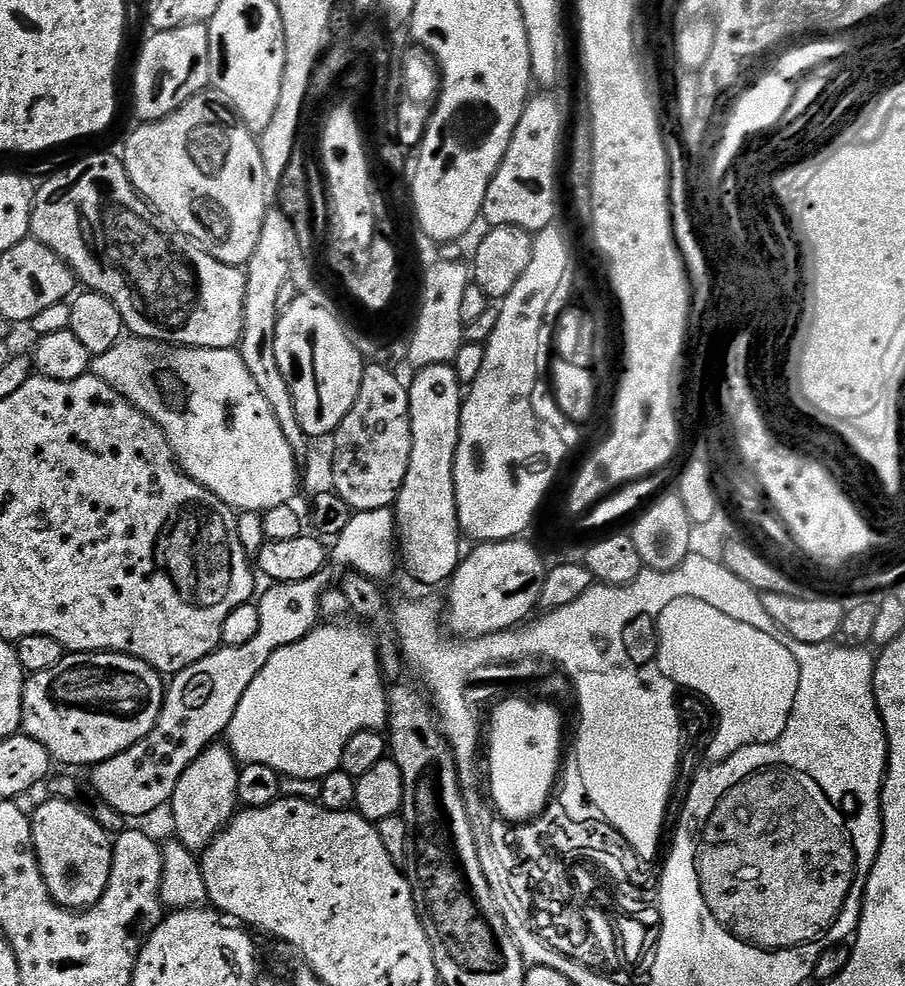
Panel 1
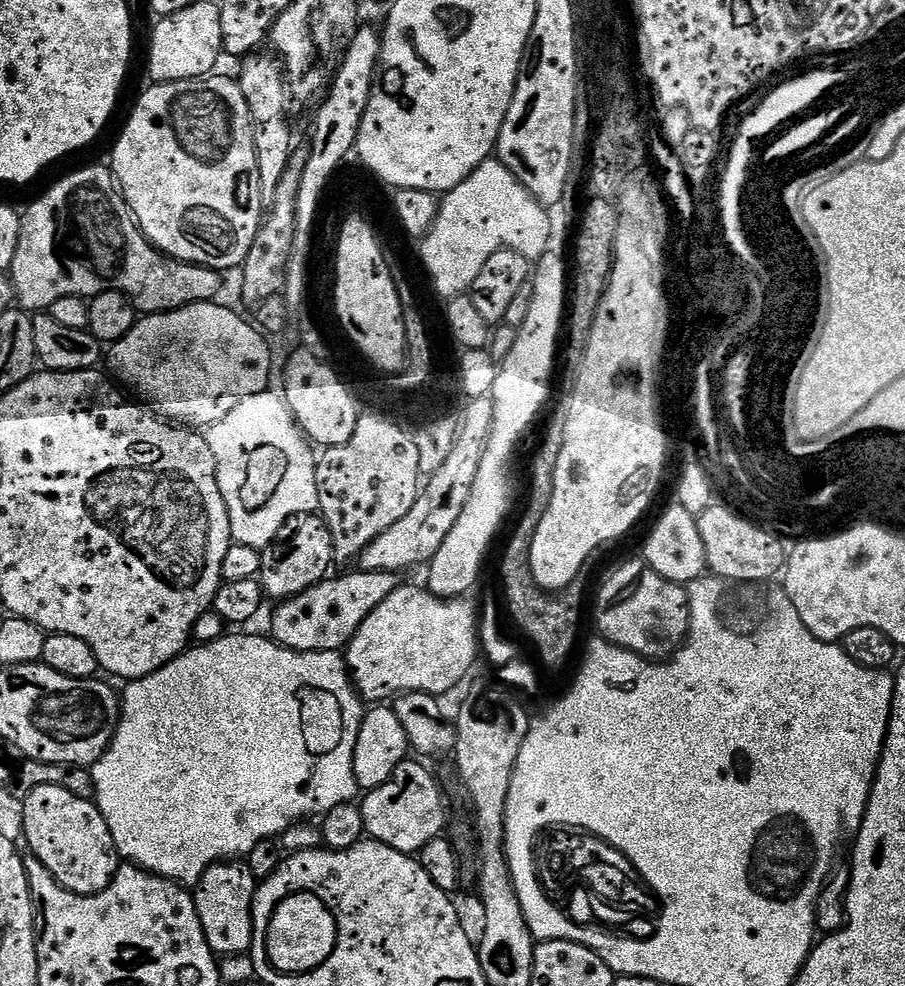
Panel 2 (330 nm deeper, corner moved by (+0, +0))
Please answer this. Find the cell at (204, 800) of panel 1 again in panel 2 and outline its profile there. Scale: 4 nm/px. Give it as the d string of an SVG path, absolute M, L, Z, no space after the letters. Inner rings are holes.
M221 862L210 866L194 888L194 899L206 942L217 957L242 956L252 951L252 903L258 881L250 874L247 863Z

